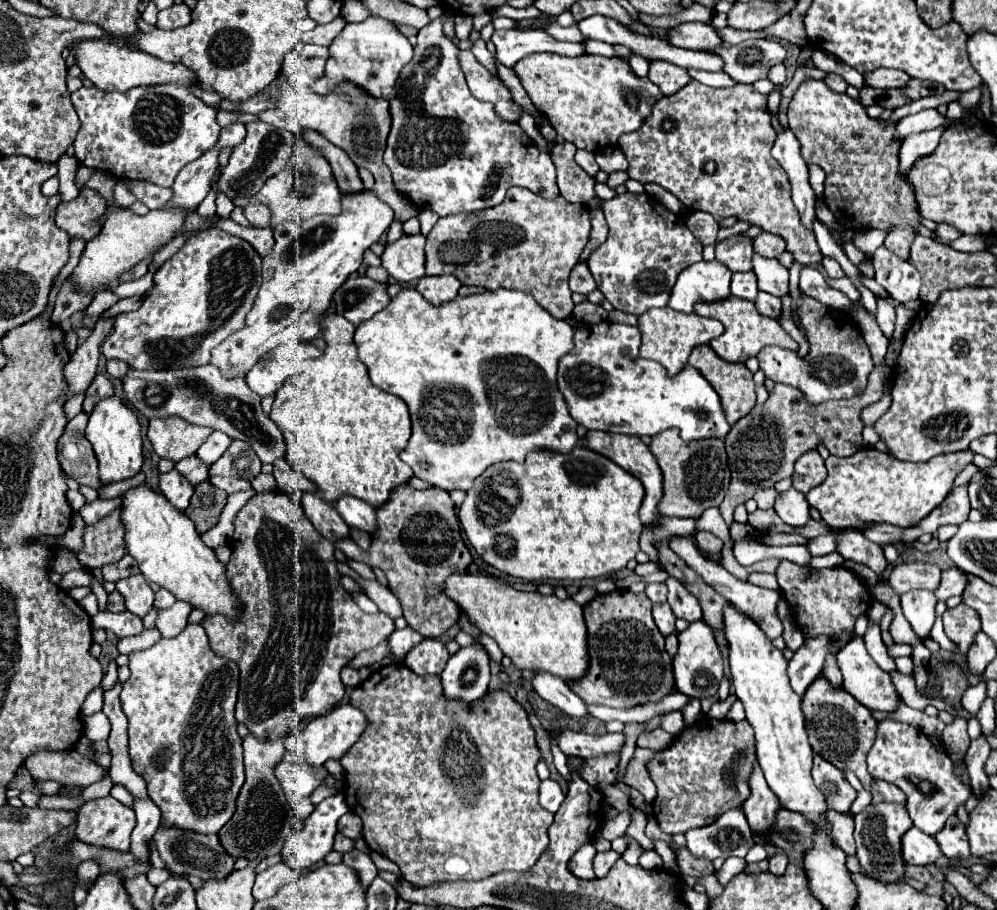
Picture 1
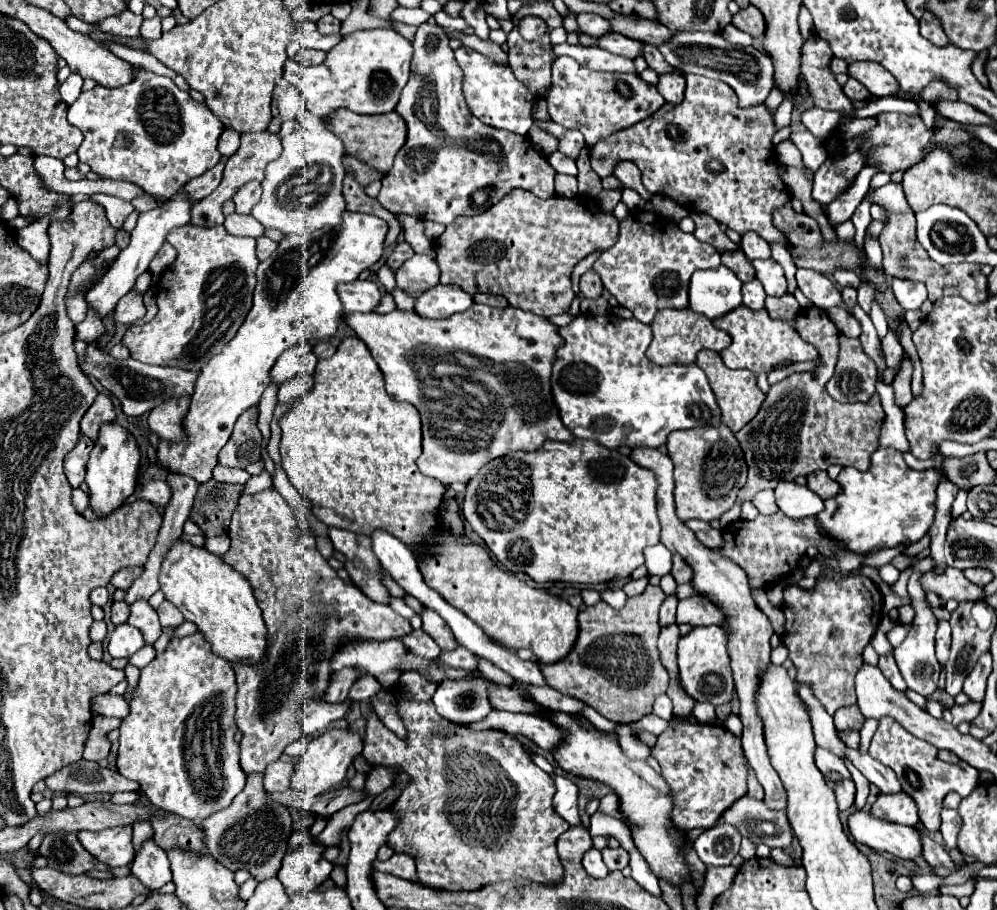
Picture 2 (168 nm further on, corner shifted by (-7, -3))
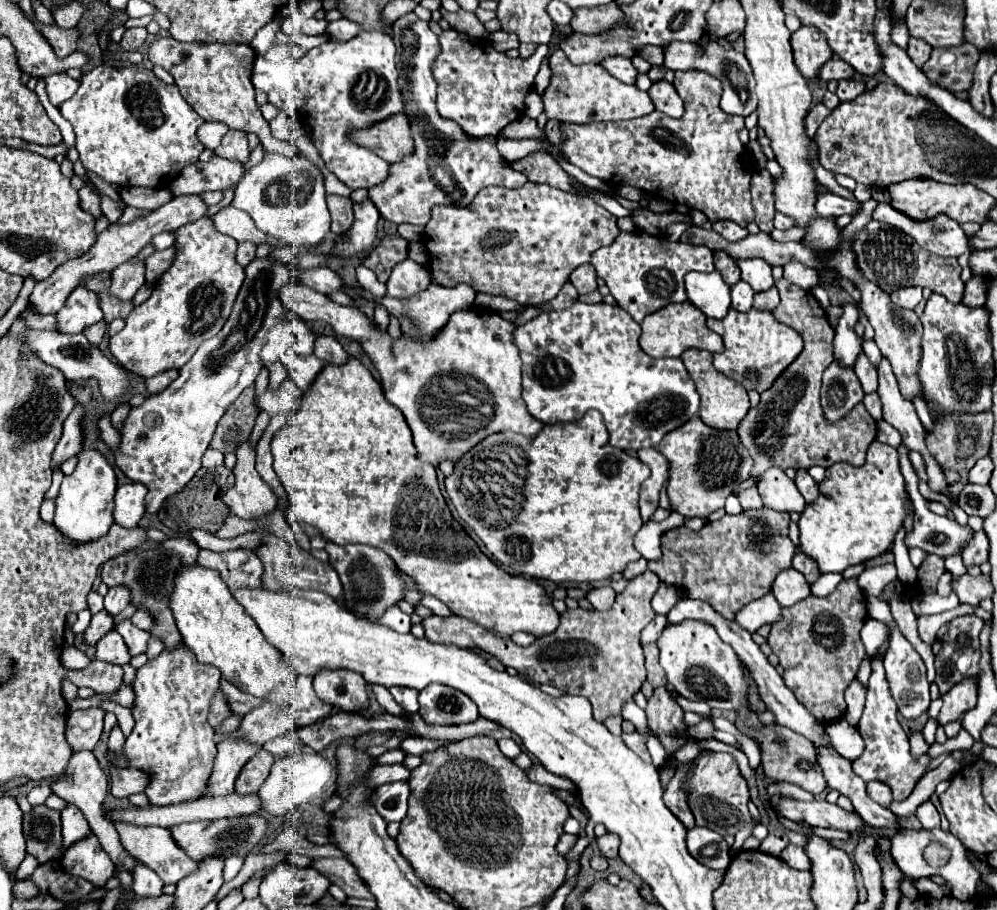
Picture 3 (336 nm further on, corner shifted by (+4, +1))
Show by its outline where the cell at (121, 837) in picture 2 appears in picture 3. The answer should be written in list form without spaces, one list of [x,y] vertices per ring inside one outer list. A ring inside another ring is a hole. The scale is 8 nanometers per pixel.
[[[93,832],[65,850],[65,856],[61,858],[61,868],[67,874],[75,874],[93,882],[95,886],[105,886],[107,878],[111,878],[115,872],[113,860],[101,848]]]

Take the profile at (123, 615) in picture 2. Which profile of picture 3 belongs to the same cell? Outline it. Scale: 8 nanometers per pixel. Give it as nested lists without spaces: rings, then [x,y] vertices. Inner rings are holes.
[[[101,610],[99,614],[93,614],[89,628],[85,630],[85,642],[87,644],[97,644],[97,640],[107,634],[113,628],[113,616],[107,616],[105,610]]]

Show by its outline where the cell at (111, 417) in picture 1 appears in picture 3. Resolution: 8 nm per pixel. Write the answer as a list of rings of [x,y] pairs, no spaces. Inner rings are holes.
[[[83,450],[77,454],[79,462],[71,476],[63,478],[61,490],[55,498],[55,520],[53,524],[73,542],[89,542],[109,532],[113,524],[113,494],[117,490],[117,476],[109,460],[99,450]]]

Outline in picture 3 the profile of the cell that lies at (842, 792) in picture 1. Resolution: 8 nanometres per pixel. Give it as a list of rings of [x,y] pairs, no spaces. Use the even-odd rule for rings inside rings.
[[[765,726],[763,730],[749,730],[747,734],[757,740],[759,748],[763,752],[761,768],[771,780],[797,784],[811,794],[821,794],[821,792],[827,790],[825,776],[821,776],[821,766],[817,766],[815,746],[807,738],[803,738],[803,736],[799,736],[793,730],[783,728],[783,726]],[[777,740],[783,740],[783,746]]]

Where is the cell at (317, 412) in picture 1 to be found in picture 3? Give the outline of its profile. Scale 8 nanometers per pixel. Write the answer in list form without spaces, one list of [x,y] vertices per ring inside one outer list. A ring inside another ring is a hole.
[[[349,354],[341,366],[325,364],[311,388],[303,394],[301,408],[293,414],[293,420],[273,436],[271,454],[273,470],[291,498],[291,524],[307,522],[315,526],[325,540],[335,544],[369,544],[383,550],[417,582],[421,592],[437,596],[453,614],[473,620],[497,636],[529,632],[541,638],[559,626],[559,612],[553,608],[553,600],[543,586],[497,568],[451,516],[441,496],[435,468],[419,462],[415,456],[417,450],[405,416],[385,400],[379,382],[355,356]]]

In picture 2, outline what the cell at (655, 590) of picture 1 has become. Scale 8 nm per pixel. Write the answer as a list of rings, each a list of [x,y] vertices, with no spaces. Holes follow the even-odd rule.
[[[668,596],[664,600],[664,604],[660,606],[660,626],[676,624],[676,604],[678,604],[676,596]]]

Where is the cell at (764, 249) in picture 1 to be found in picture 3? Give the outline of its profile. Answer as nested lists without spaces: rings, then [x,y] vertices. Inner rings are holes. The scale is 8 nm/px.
[[[719,220],[719,222],[715,222],[713,224],[713,230],[715,232],[719,232],[725,240],[729,240],[729,242],[737,242],[737,240],[741,240],[741,238],[747,238],[747,228],[741,228],[741,226],[737,226],[735,222],[729,222],[729,220]]]

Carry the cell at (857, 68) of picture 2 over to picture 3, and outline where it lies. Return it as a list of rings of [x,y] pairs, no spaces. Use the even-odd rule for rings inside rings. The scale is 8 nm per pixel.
[[[829,60],[829,62],[825,62],[825,66],[819,72],[819,78],[823,82],[827,82],[827,80],[849,80],[855,76],[857,76],[857,70],[853,70],[845,60]]]

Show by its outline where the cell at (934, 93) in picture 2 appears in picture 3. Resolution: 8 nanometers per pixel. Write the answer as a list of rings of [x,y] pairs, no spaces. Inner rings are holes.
[[[969,42],[957,48],[933,48],[925,64],[925,74],[949,92],[963,92],[971,88],[977,58],[979,50]]]

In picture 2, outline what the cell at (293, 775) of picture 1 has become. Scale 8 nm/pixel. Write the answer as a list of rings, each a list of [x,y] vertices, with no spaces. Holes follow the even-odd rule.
[[[276,760],[266,766],[264,770],[264,790],[266,792],[284,792],[288,790],[288,782],[292,778],[292,766],[294,762]]]

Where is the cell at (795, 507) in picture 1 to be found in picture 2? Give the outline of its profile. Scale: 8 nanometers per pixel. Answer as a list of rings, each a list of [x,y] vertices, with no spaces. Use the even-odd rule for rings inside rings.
[[[780,482],[774,490],[776,506],[788,516],[788,518],[806,518],[816,516],[824,510],[824,502],[818,494],[808,490],[808,486],[800,486],[796,482]]]

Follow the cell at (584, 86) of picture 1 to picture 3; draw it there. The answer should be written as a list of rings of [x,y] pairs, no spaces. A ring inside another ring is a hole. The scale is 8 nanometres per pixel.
[[[557,48],[551,54],[549,66],[553,74],[551,74],[549,86],[543,92],[545,114],[549,120],[575,122],[575,124],[605,122],[605,120],[633,120],[633,118],[651,114],[655,110],[649,94],[641,92],[635,84],[625,84],[613,78],[599,64],[573,66],[569,58],[565,58],[565,52],[561,48]]]

